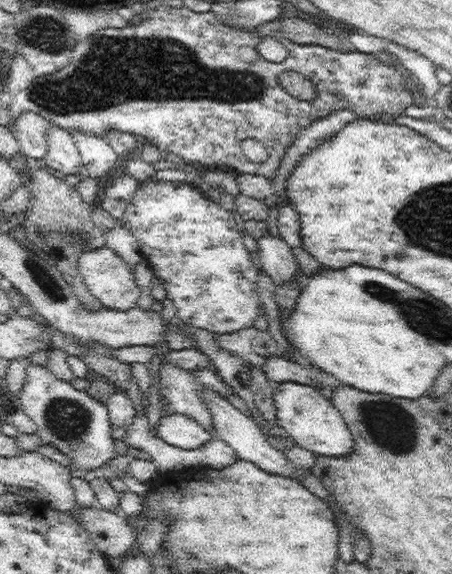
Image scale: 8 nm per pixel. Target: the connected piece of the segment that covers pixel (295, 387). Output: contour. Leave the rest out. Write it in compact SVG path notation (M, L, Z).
M295 382L276 385L274 404L277 408L278 426L284 435L291 437L296 445L308 449L318 456L349 456L354 448L354 437L342 413L319 389Z

